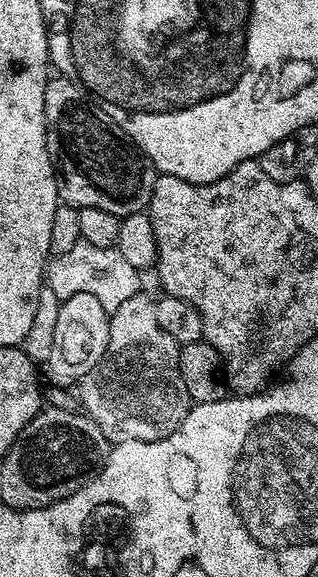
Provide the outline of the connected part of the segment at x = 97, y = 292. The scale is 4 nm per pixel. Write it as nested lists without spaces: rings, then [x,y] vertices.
[[[82,241],[76,242],[70,252],[55,255],[46,267],[46,284],[54,296],[63,300],[78,292],[90,292],[109,312],[141,293],[140,276],[141,271],[132,267],[116,248],[94,248],[94,244]]]

